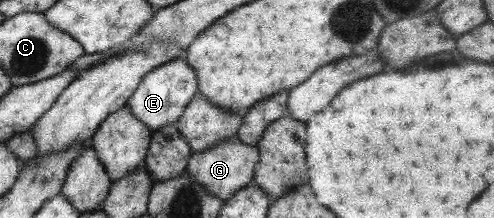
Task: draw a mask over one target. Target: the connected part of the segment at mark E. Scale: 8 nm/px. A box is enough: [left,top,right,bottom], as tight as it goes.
[125,56,197,131]

